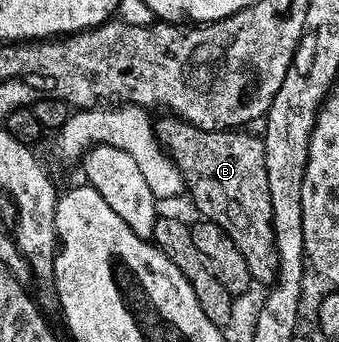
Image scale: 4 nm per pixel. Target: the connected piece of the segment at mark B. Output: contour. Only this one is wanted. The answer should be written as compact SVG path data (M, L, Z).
M165 116L153 123L154 136L163 150L174 161L176 168L182 173L185 189L190 190L194 202L198 205L199 215L214 222L228 236L232 236L232 244L240 248L240 256L244 256L244 264L248 264L248 272L255 283L273 283L274 273L278 270L278 253L274 243L274 221L272 220L272 200L268 196L268 172L264 160L264 144L256 133L246 134L245 129L202 130L191 122L177 116Z

